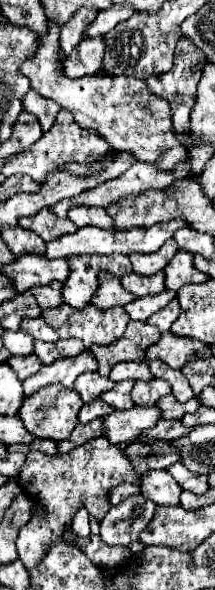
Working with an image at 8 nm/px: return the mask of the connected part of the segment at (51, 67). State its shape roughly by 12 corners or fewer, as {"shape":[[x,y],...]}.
{"shape":[[59,30],[19,68],[31,88],[159,170],[185,162],[171,108],[133,76],[59,72]]}

